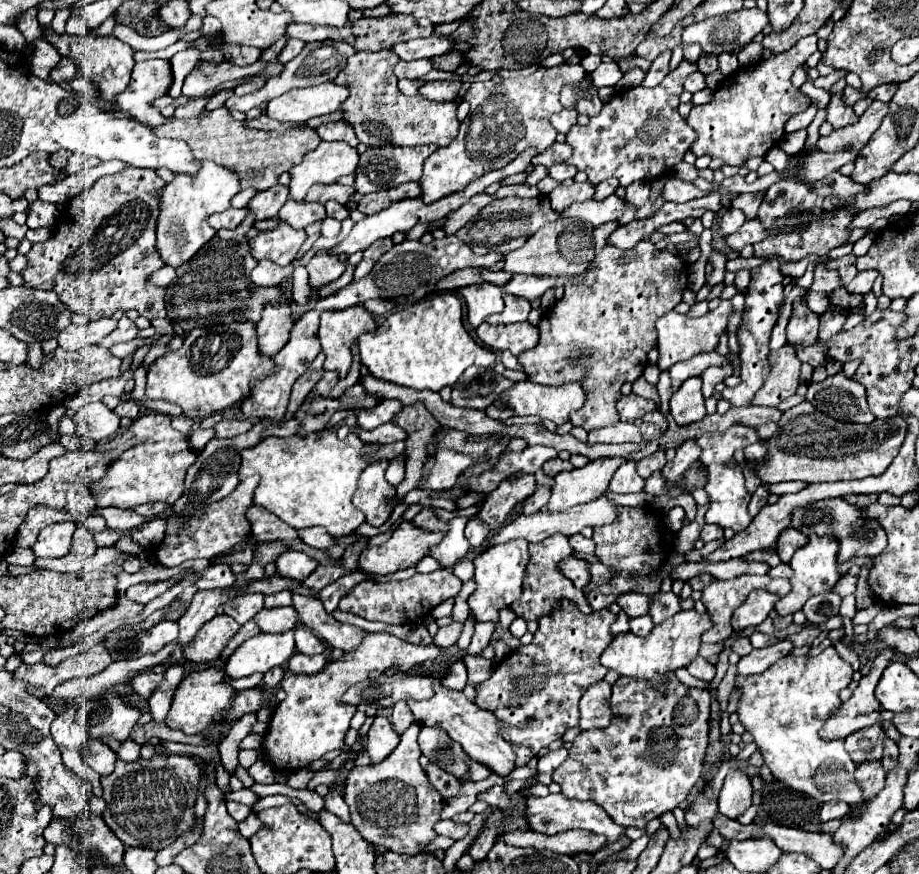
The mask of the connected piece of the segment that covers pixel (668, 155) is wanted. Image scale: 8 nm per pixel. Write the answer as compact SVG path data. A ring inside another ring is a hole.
M683 59L677 69L669 71L661 85L653 89L639 85L621 91L607 101L601 113L591 117L587 125L573 125L567 135L567 143L573 149L567 163L587 173L593 185L617 177L619 183L627 187L633 181L655 181L655 177L671 173L675 163L683 161L685 151L695 141L695 131L677 113L683 81L693 71L697 71L697 63Z

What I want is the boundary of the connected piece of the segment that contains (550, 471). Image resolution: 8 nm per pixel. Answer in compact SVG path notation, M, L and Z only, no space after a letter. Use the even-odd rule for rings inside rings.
M551 459L551 461L547 461L547 463L543 465L543 471L545 471L547 475L551 475L551 477L555 477L555 475L561 473L561 471L571 471L571 469L573 469L571 461L561 461L561 459Z

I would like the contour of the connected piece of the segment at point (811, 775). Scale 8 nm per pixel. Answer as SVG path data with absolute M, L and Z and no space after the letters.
M827 647L815 657L787 655L779 659L775 665L771 665L765 673L751 675L751 677L737 677L735 681L735 687L741 691L739 709L737 709L739 721L755 737L755 745L763 755L765 765L775 775L775 779L823 803L845 801L849 805L857 805L861 799L859 785L853 779L857 765L847 755L843 741L823 743L819 737L819 729L823 727L827 717L841 705L839 691L851 683L851 677L853 677L851 665L839 657L835 647Z

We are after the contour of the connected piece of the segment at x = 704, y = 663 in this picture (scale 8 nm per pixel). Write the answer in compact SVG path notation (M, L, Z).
M697 657L697 659L693 659L689 665L687 665L687 671L693 675L693 677L697 677L697 679L701 679L701 681L711 681L713 677L715 677L715 665L711 665L707 659L703 659L703 657Z

